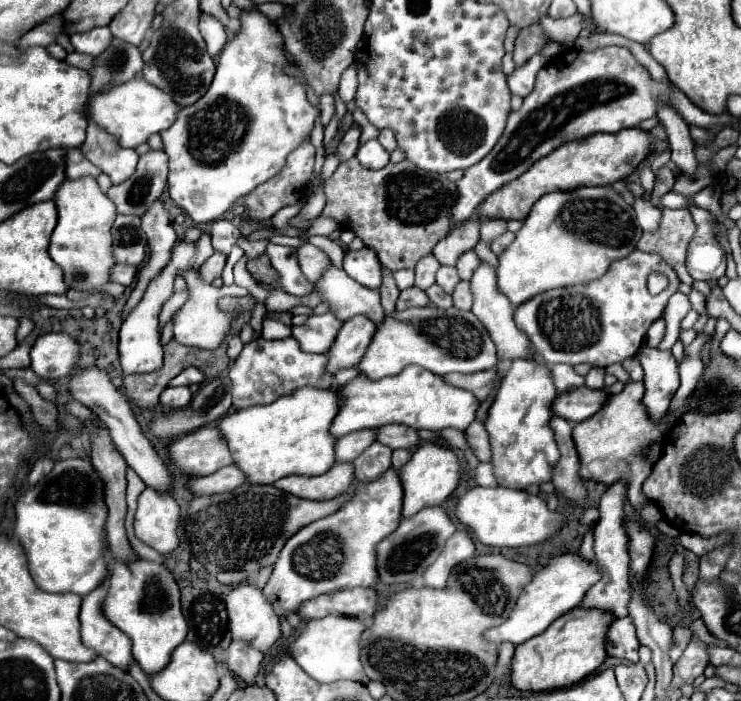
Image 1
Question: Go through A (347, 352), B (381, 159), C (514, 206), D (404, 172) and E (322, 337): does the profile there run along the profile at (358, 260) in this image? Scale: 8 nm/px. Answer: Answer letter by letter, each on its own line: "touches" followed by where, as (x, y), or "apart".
A: apart
B: apart
C: apart
D: touches (375, 252)
E: apart

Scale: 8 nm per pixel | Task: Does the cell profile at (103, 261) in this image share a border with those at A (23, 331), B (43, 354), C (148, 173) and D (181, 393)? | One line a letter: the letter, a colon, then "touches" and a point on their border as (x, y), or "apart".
A: apart
B: apart
C: touches (112, 201)
D: apart

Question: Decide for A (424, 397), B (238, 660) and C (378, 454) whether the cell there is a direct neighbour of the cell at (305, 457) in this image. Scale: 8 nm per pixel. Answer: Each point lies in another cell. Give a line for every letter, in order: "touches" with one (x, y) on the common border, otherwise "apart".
A: touches (336, 414)
B: apart
C: apart

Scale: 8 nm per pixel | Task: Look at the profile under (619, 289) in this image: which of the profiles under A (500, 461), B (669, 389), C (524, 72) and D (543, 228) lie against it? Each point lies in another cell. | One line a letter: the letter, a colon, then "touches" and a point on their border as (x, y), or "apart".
A: touches (542, 363)
B: touches (639, 348)
C: apart
D: touches (579, 283)

